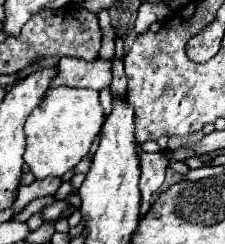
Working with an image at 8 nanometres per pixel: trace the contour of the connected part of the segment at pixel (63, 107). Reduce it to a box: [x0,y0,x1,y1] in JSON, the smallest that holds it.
[25,85,105,179]

